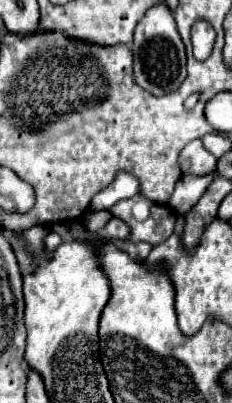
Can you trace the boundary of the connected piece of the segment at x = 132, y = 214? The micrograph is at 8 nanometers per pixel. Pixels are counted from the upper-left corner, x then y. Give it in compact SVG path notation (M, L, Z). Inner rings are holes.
M141 195L121 199L111 209L113 217L119 217L129 227L127 241L147 241L151 245L163 243L175 227L175 211L171 207L153 203Z

